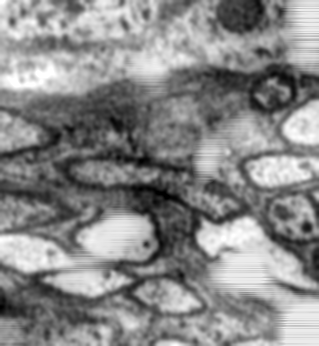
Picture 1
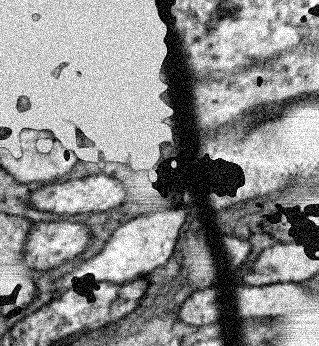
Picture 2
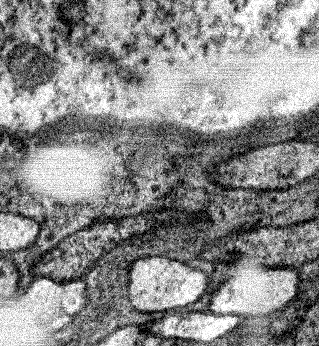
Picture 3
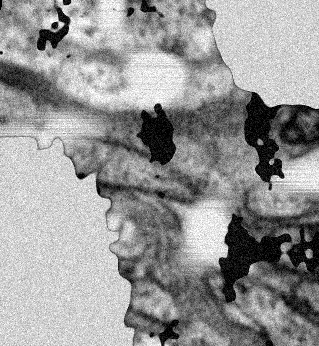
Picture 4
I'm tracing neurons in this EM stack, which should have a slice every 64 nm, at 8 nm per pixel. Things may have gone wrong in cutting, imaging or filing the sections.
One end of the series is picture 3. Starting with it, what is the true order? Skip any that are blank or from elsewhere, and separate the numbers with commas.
3, 1, 2, 4

